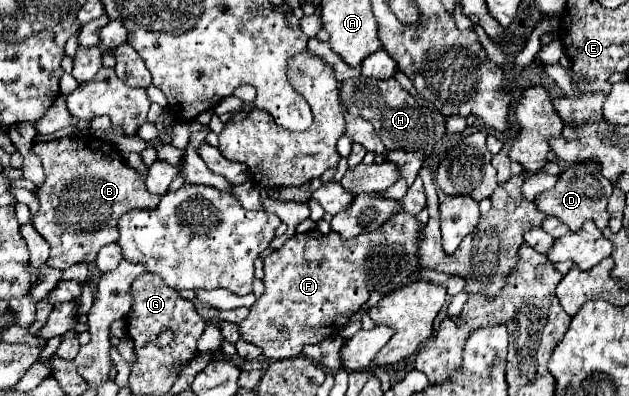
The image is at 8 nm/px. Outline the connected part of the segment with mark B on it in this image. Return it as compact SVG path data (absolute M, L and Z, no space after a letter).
M64 135L38 143L34 153L42 159L46 181L36 189L40 209L32 217L32 223L50 245L46 265L52 269L64 271L76 263L94 263L104 245L116 243L116 223L122 213L158 207L160 197L146 191L144 177L128 167L116 147L108 143L90 143L80 135Z

